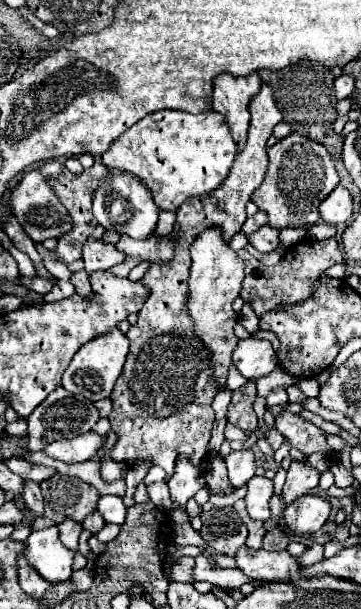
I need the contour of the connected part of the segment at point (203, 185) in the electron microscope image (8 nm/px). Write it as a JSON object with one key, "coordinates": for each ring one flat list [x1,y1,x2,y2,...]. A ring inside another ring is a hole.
{"coordinates":[[159,110,159,112,147,114,143,120,139,120,129,130,125,130,117,140,113,140,109,150,103,154,103,164,123,168,139,176,151,188,155,204,161,210,175,212,185,200,193,196,203,196,219,188,223,180,229,176,235,156,237,156,237,150,235,150,229,126,225,126,225,120,221,114,213,110,203,114,189,114,181,110]]}

